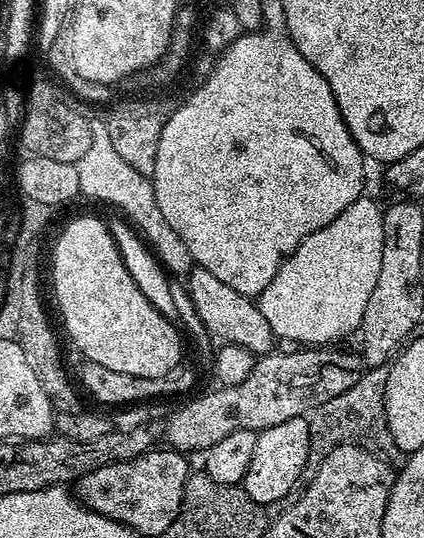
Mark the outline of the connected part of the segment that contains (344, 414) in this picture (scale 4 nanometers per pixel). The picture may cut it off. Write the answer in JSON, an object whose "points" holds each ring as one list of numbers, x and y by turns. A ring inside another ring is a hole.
{"points":[[388,365,371,366,361,373,358,383,354,383,350,391,342,391,342,395,334,395,330,403,322,403,322,407,312,410,308,417,310,427,308,459,313,466,320,465,322,459,326,459,330,451,334,451,334,447,353,444,360,437,364,437,364,448,371,449,388,465,399,467,404,464,406,454,395,445,387,427,384,396,386,395,388,368]]}

